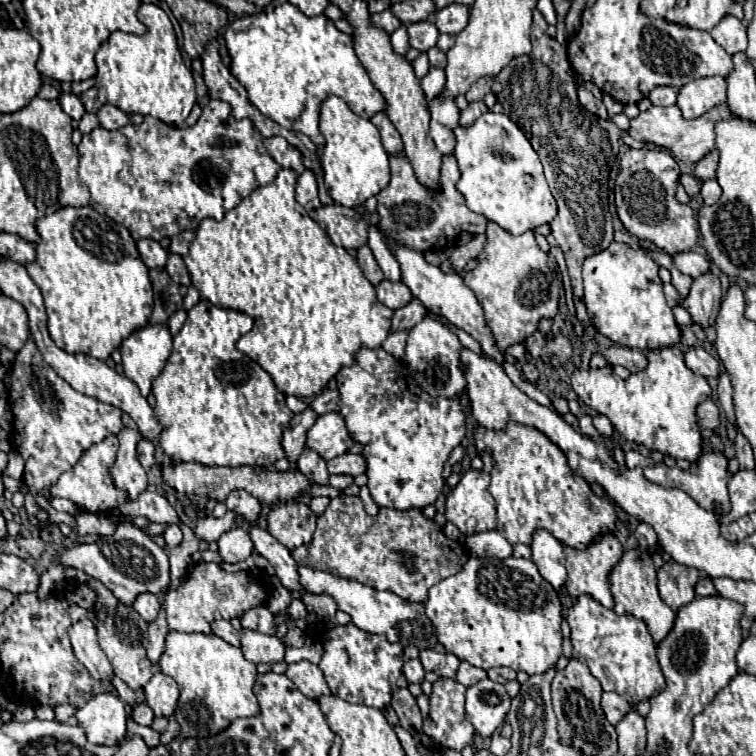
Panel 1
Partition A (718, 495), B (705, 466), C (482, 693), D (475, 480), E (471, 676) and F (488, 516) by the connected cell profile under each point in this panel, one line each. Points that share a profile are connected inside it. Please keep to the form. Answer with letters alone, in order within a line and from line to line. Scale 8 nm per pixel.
A B
C
D F
E

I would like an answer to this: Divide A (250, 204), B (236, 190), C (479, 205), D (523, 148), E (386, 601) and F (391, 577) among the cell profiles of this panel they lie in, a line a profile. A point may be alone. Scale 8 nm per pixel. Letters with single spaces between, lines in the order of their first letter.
A
B
C D
E
F

